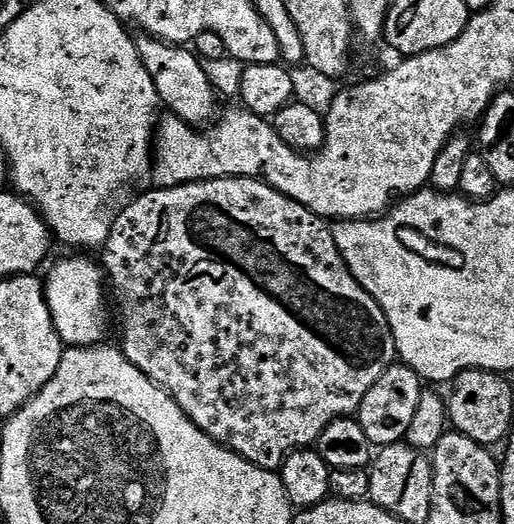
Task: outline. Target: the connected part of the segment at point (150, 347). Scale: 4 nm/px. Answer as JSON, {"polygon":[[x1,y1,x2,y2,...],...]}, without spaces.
{"polygon":[[217,177,214,181,190,181,187,185,176,185,170,189,153,187,150,190,150,193,135,198,118,217,116,214,112,218,109,237,103,246,103,254,105,253,103,273,107,278,112,300,114,297,117,300,118,307,121,308,121,342,119,342,119,348,132,365,139,367,139,371,143,371,143,375,150,377,159,388,166,389,172,395,175,403,188,415,191,423,195,423,195,427,199,427,199,431,203,431,210,439,217,441,223,447,227,447,232,453,237,453,243,459,255,463,255,467,274,471,280,470,282,463,288,459,290,453,297,449,316,446,319,435,323,435,323,431,332,421,340,417,353,417,363,403,363,395,367,395,367,391,371,391,371,387,375,387,378,379,395,364,398,356,395,339,391,335,391,327,387,323,379,303,375,303,375,299,371,299,371,295,367,295,367,291,363,291,363,287,355,279,355,275,351,275,343,255,339,255,339,247,333,238,332,228,322,218,316,217,310,209,303,207,295,199,283,195,278,189,271,188,267,182,259,181,255,177]]}

